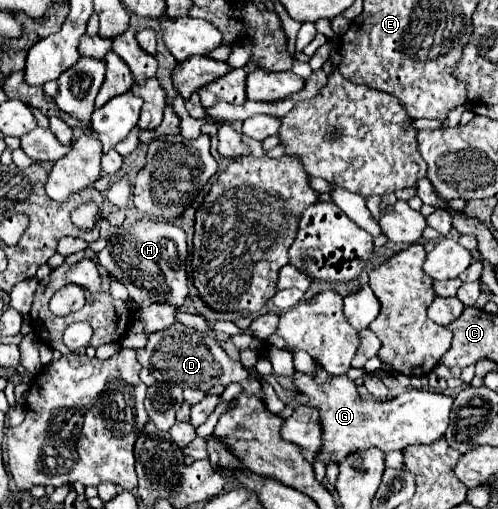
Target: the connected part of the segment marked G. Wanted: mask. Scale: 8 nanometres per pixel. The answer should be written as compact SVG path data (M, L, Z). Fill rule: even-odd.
M295 374L295 384L301 390L299 400L293 400L289 406L309 404L321 410L321 426L323 426L323 448L321 460L327 464L335 460L337 464L349 454L357 450L365 450L371 446L381 448L385 454L391 450L403 450L411 444L431 444L441 438L449 426L449 412L453 406L453 398L441 392L431 390L415 390L409 388L403 394L379 402L379 400L361 400L357 394L357 386L347 376L335 376L329 384L315 384L313 374Z

